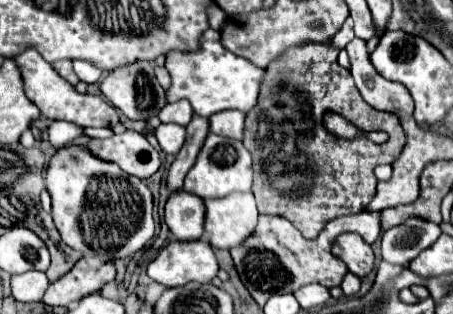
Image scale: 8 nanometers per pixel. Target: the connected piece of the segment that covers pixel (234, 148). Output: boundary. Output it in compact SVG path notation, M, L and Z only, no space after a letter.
M209 133L197 155L195 165L184 179L183 189L196 195L201 193L203 199L211 199L225 197L233 191L251 191L251 181L253 181L251 153L245 149L245 145L241 141Z

